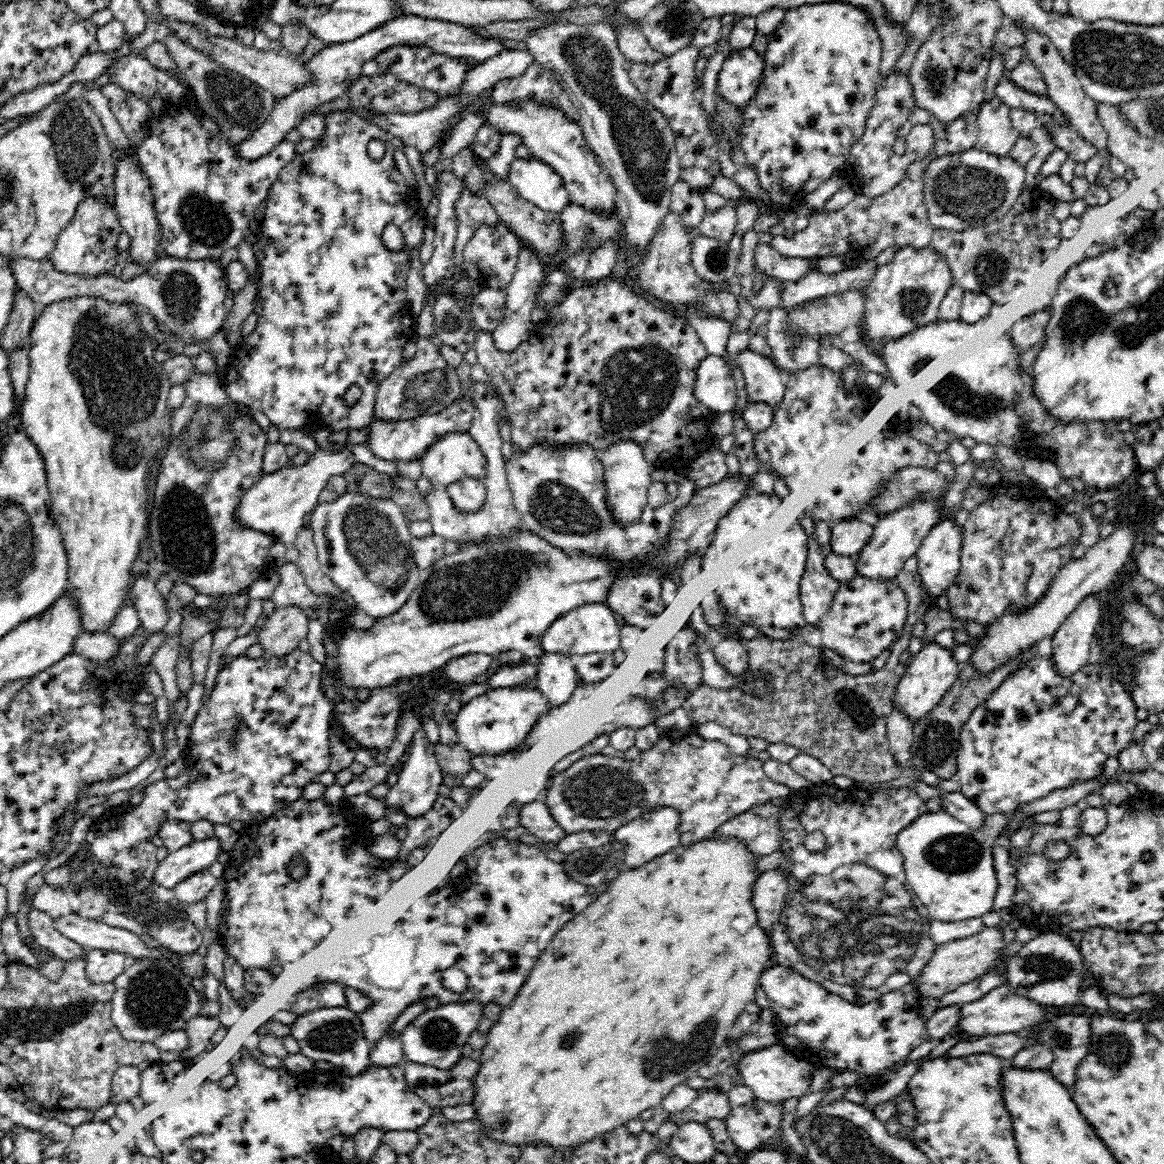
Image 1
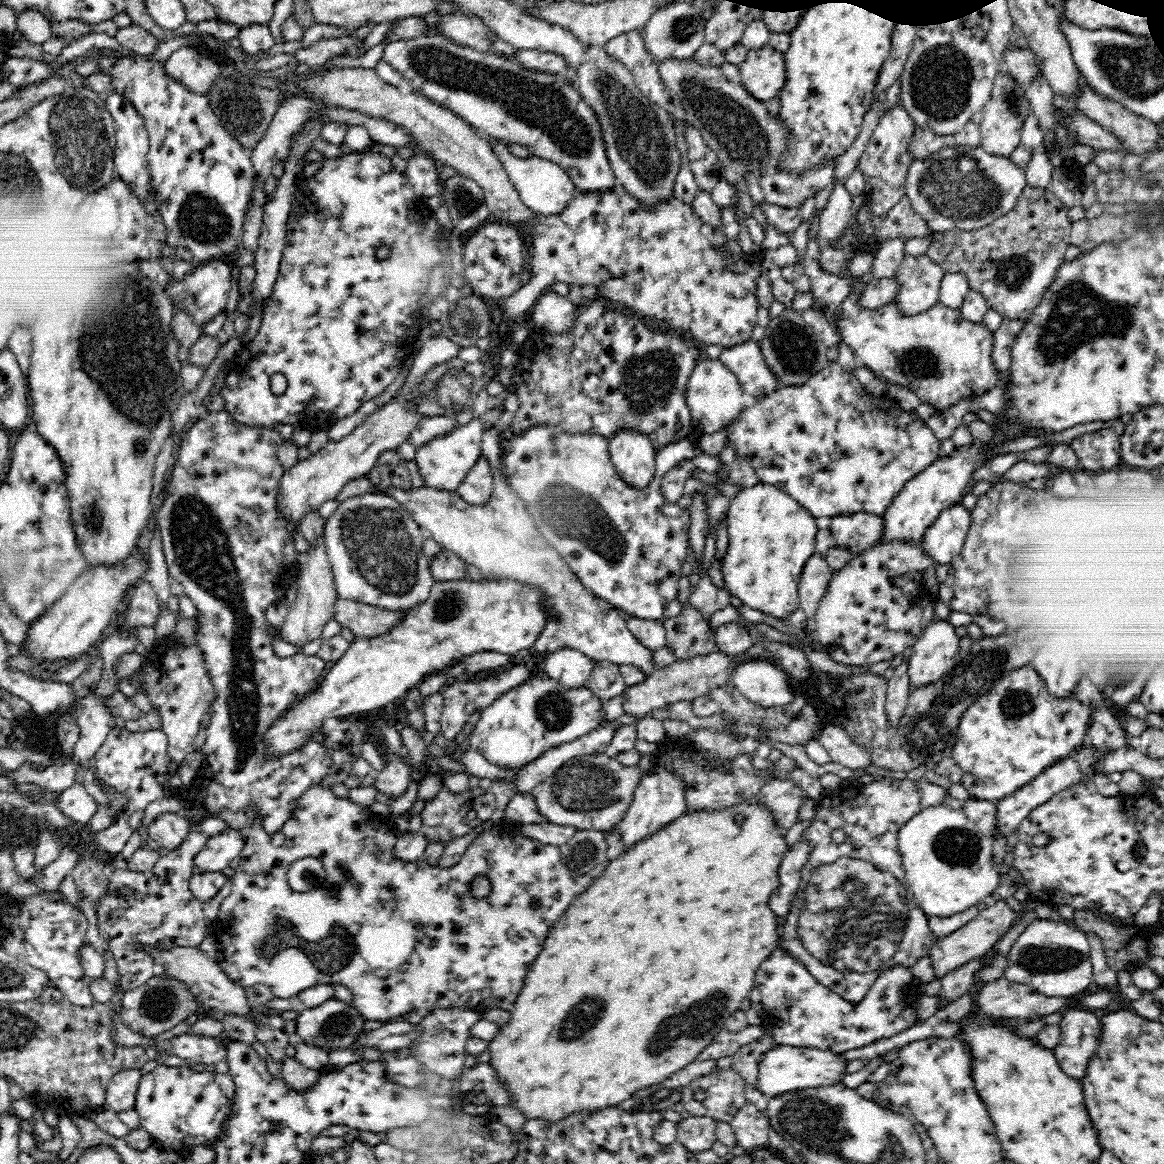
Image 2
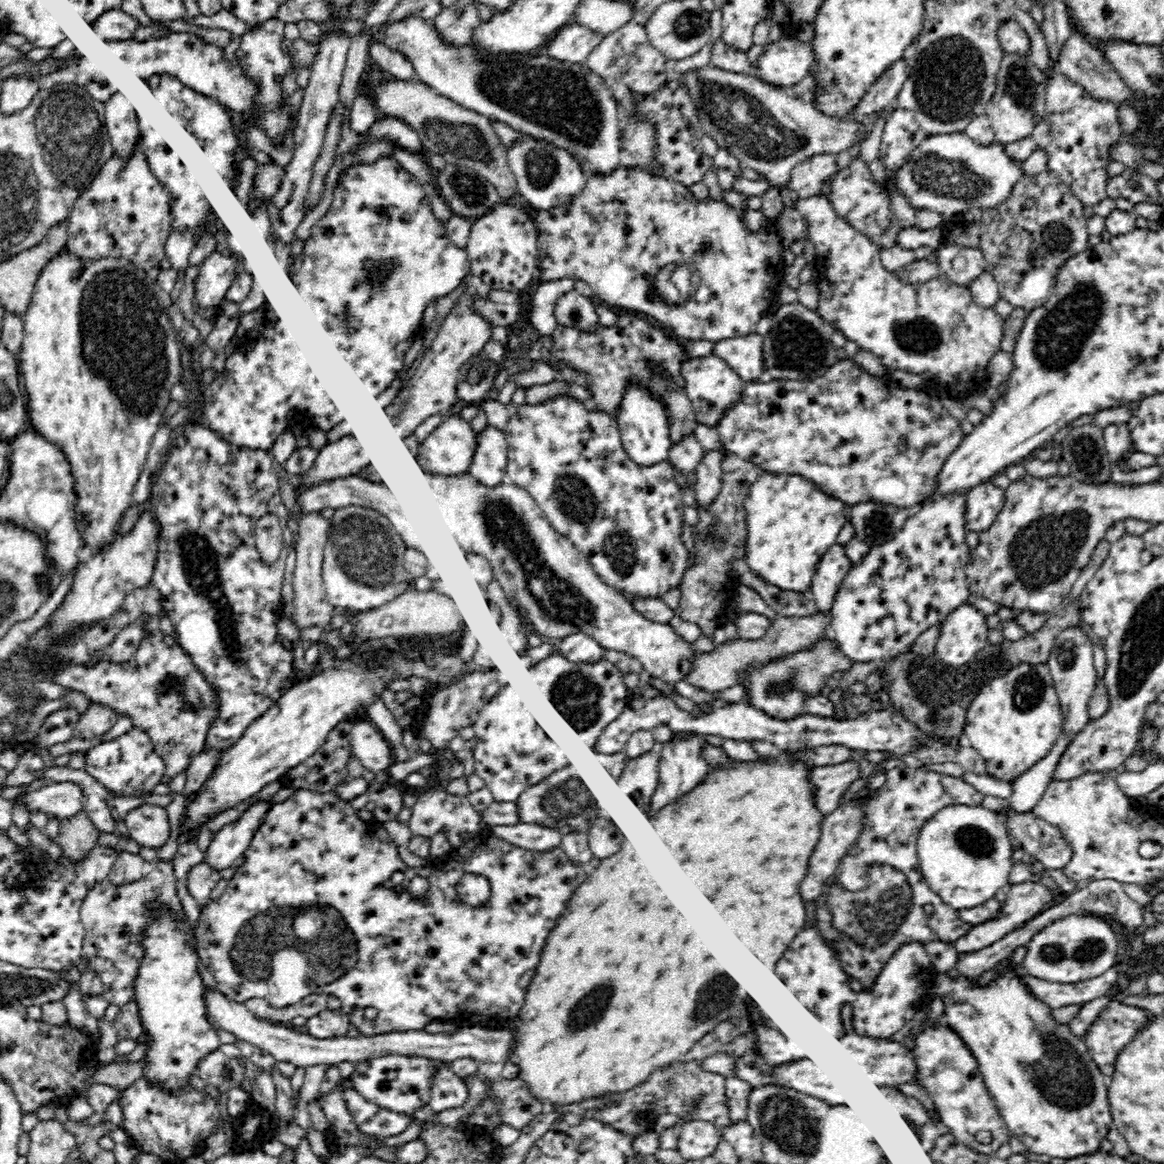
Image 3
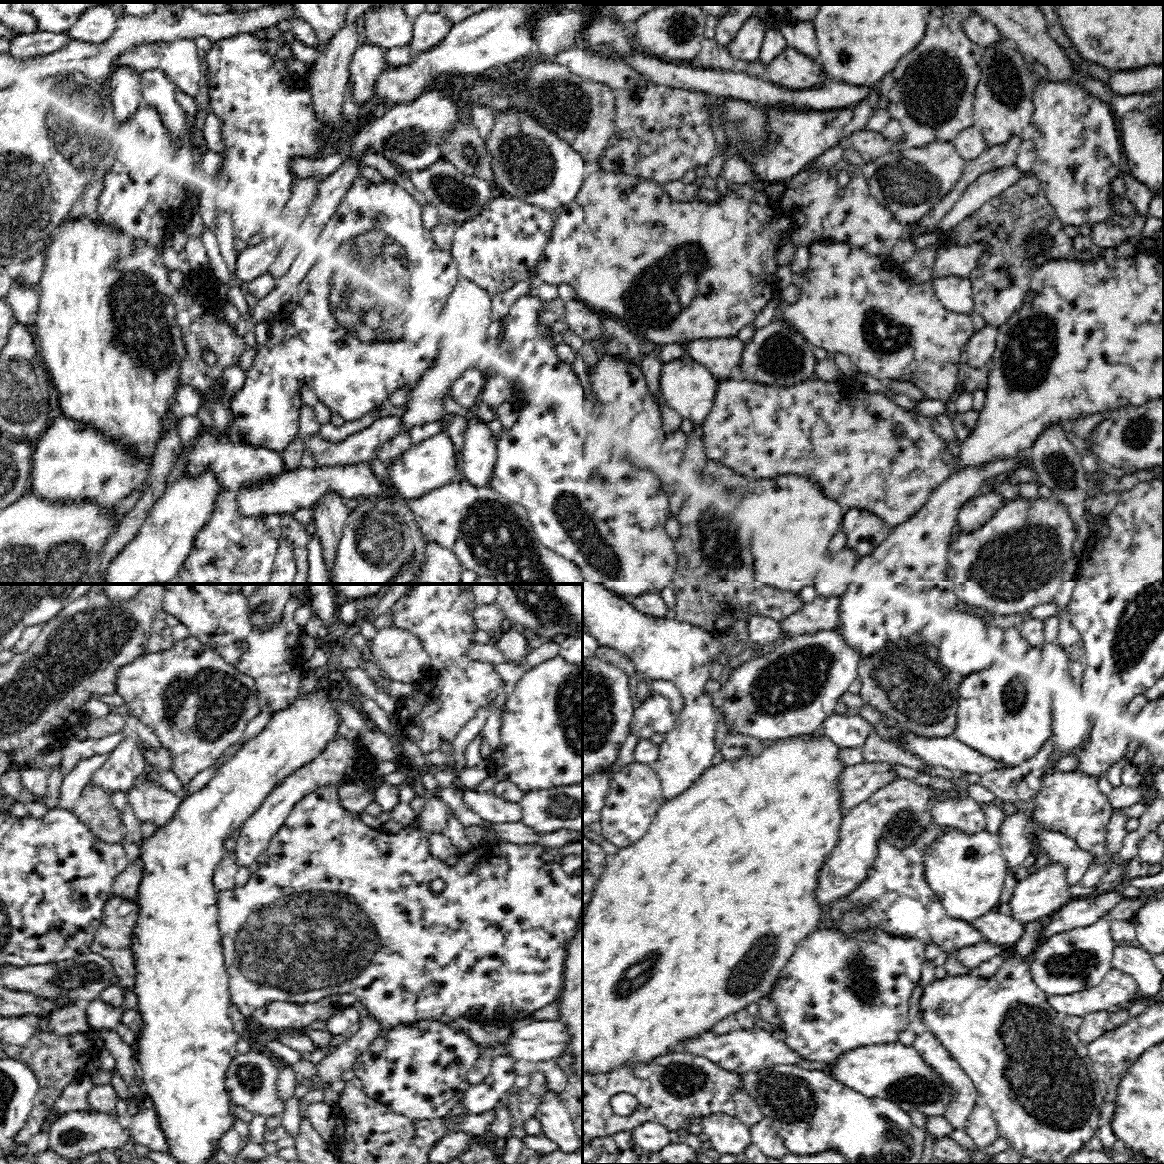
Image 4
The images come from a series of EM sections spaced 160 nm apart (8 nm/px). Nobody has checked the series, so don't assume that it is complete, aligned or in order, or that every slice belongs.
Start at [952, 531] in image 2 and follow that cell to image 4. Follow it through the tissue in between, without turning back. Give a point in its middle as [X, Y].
[972, 516]

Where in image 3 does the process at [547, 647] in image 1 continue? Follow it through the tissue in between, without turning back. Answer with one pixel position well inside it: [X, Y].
[561, 593]

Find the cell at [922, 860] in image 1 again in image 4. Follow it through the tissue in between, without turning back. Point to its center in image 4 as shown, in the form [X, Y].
[966, 872]

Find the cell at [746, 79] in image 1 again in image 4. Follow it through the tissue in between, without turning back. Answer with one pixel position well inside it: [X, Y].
[791, 69]

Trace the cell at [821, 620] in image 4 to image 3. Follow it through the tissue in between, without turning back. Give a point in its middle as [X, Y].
[731, 660]

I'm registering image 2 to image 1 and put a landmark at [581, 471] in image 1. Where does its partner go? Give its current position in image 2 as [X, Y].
[587, 478]

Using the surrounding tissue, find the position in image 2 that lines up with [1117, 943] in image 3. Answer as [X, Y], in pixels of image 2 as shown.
[1104, 952]

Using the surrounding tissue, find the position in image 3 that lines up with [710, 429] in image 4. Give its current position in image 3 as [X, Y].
[724, 421]

